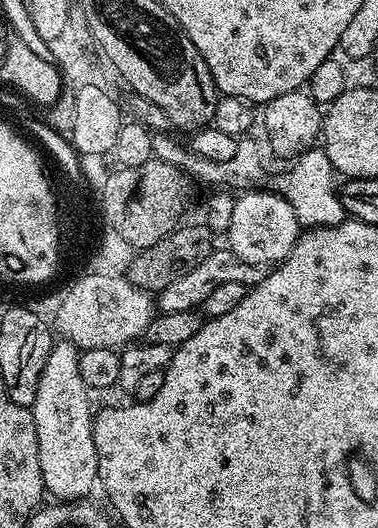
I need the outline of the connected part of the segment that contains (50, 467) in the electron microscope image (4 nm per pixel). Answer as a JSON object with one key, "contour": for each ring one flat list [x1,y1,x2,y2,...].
{"contour":[[57,340,41,371,36,399,30,406,36,424,37,455,40,460,42,486,61,502,87,498,98,483,99,460,96,459,90,390,80,375,81,352,70,341]]}

